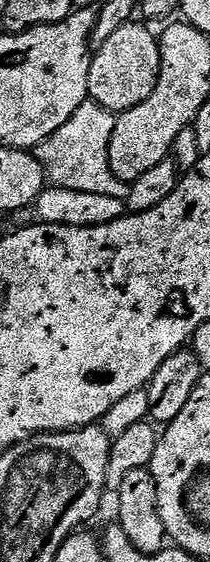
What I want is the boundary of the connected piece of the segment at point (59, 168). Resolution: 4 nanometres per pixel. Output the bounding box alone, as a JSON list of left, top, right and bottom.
[35,100,130,199]

